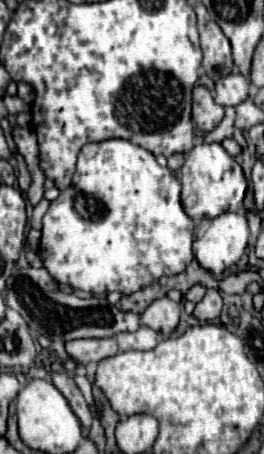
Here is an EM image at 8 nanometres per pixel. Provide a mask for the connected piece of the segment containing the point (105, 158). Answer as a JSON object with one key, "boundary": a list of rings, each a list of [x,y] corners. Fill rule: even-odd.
{"boundary":[[[104,140],[98,144],[86,144],[80,154],[78,154],[78,166],[76,166],[76,174],[72,178],[72,184],[54,200],[50,202],[48,212],[44,214],[42,220],[42,240],[40,240],[40,258],[44,268],[50,272],[50,276],[60,282],[60,284],[70,284],[76,290],[84,290],[84,292],[94,292],[94,294],[108,294],[108,292],[124,292],[124,294],[132,294],[148,284],[152,284],[154,280],[158,280],[160,276],[174,276],[186,270],[186,266],[194,260],[192,254],[192,234],[194,234],[194,220],[184,212],[182,202],[180,202],[180,182],[170,174],[168,168],[162,168],[154,154],[144,150],[142,146],[132,144],[128,140]]]}

